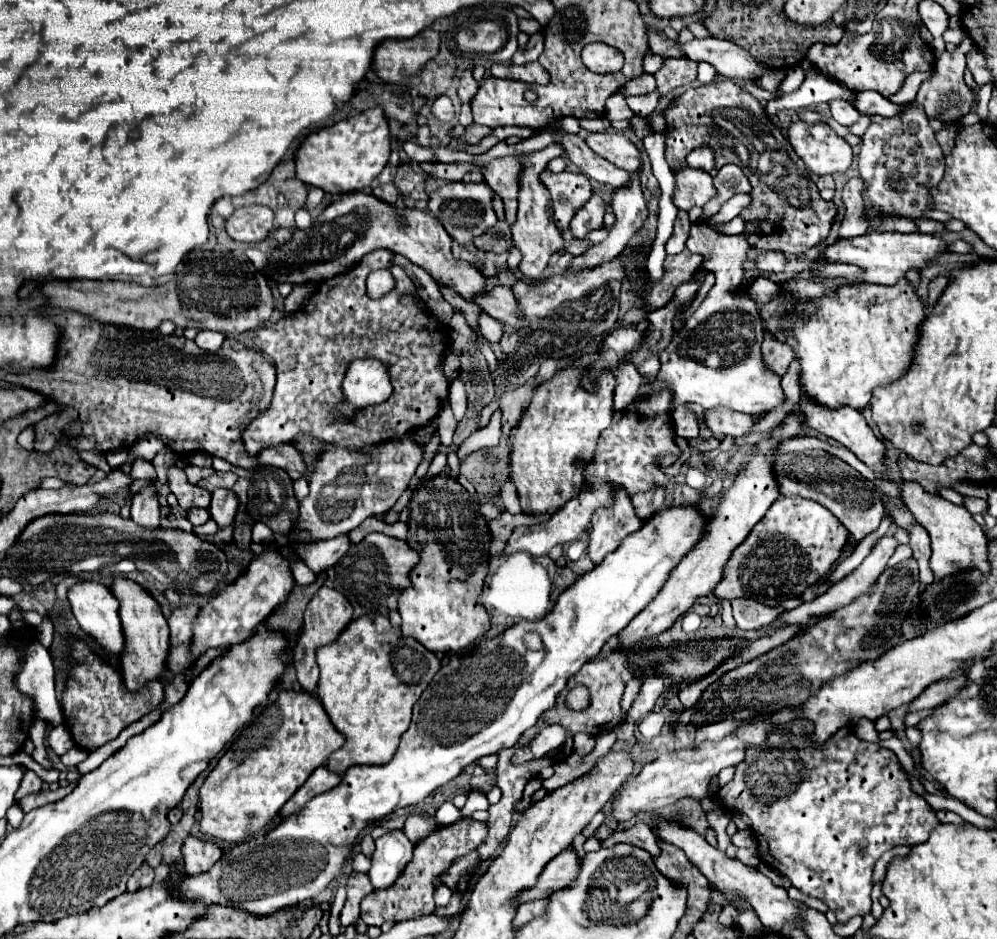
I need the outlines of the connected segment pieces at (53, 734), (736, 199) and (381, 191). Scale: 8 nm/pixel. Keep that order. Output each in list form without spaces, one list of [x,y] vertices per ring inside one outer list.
[[[59,724],[55,726],[51,732],[49,732],[49,746],[55,750],[55,754],[63,756],[67,750],[71,750],[75,744],[71,742],[71,734],[67,734],[67,728],[65,724]]]
[[[737,194],[737,196],[733,196],[729,202],[725,202],[725,204],[721,206],[721,210],[719,210],[713,218],[709,218],[705,224],[707,224],[709,228],[723,226],[723,224],[727,224],[729,220],[733,220],[749,202],[751,202],[751,196],[749,196],[749,194]]]
[[[389,184],[389,186],[381,186],[381,188],[375,188],[373,194],[375,194],[377,198],[383,198],[385,202],[397,202],[397,196],[399,196],[397,188],[391,186],[391,184]]]

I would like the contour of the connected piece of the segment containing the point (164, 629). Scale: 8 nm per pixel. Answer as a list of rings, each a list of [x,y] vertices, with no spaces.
[[[115,580],[111,592],[119,600],[119,616],[125,634],[125,650],[121,658],[121,670],[127,690],[135,692],[151,680],[161,680],[167,672],[167,654],[169,654],[169,626],[163,618],[161,606],[153,600],[149,592],[145,592],[139,584],[131,580]]]

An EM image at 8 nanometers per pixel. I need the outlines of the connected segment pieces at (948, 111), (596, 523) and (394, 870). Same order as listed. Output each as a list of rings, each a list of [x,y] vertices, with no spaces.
[[[957,48],[955,52],[943,52],[935,60],[935,76],[919,88],[915,102],[923,106],[923,110],[931,118],[939,118],[941,122],[963,118],[969,112],[969,106],[973,102],[973,92],[967,88],[963,80],[963,72],[965,72],[965,52],[961,48]]]
[[[615,490],[615,504],[609,508],[599,508],[593,514],[593,528],[587,548],[593,564],[601,564],[609,552],[617,550],[625,536],[633,534],[641,526],[643,522],[635,516],[627,494],[623,490]]]
[[[391,830],[377,838],[375,844],[377,850],[371,858],[373,866],[369,870],[369,878],[375,888],[389,888],[401,874],[403,866],[411,860],[413,844],[403,830]]]

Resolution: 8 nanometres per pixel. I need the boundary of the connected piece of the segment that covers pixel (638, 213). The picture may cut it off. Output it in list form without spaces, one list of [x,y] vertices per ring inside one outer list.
[[[633,172],[633,174],[631,174],[629,186],[615,190],[615,196],[613,196],[613,200],[611,200],[611,208],[613,208],[613,212],[615,212],[615,216],[617,216],[617,222],[615,222],[615,226],[611,228],[607,240],[603,240],[601,244],[593,246],[593,248],[587,250],[583,256],[575,256],[573,262],[571,262],[571,266],[569,266],[571,270],[577,272],[577,270],[583,270],[583,268],[593,268],[593,266],[597,266],[597,264],[601,264],[601,262],[613,260],[615,256],[619,256],[619,254],[625,252],[625,248],[629,246],[631,238],[641,230],[641,226],[643,226],[645,220],[647,220],[647,202],[645,202],[645,198],[643,198],[641,182],[639,182],[639,172]]]

